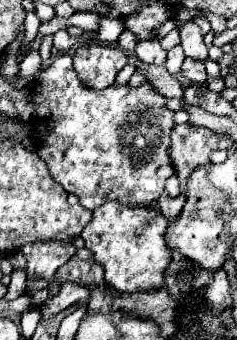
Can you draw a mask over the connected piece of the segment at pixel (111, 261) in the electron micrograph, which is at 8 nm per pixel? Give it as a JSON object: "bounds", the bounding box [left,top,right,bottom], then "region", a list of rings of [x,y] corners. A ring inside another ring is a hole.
{"bounds":[81,204,171,292],"region":[[[103,204],[103,208],[95,208],[93,220],[85,226],[81,232],[81,238],[85,240],[85,246],[93,252],[97,264],[103,264],[105,268],[105,282],[111,284],[119,292],[151,292],[165,288],[165,270],[171,262],[171,252],[167,252],[167,246],[163,244],[163,232],[167,230],[167,220],[161,214],[155,214],[153,210],[139,208],[139,206],[123,206],[123,204]]]}

